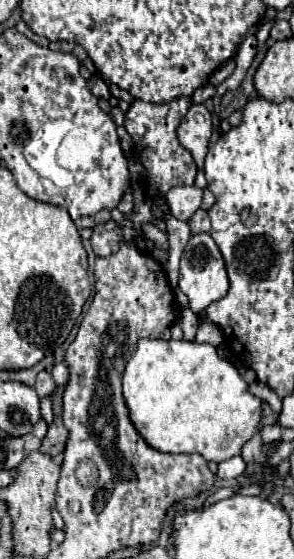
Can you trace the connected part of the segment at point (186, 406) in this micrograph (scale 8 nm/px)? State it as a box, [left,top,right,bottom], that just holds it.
[123,340,261,462]

